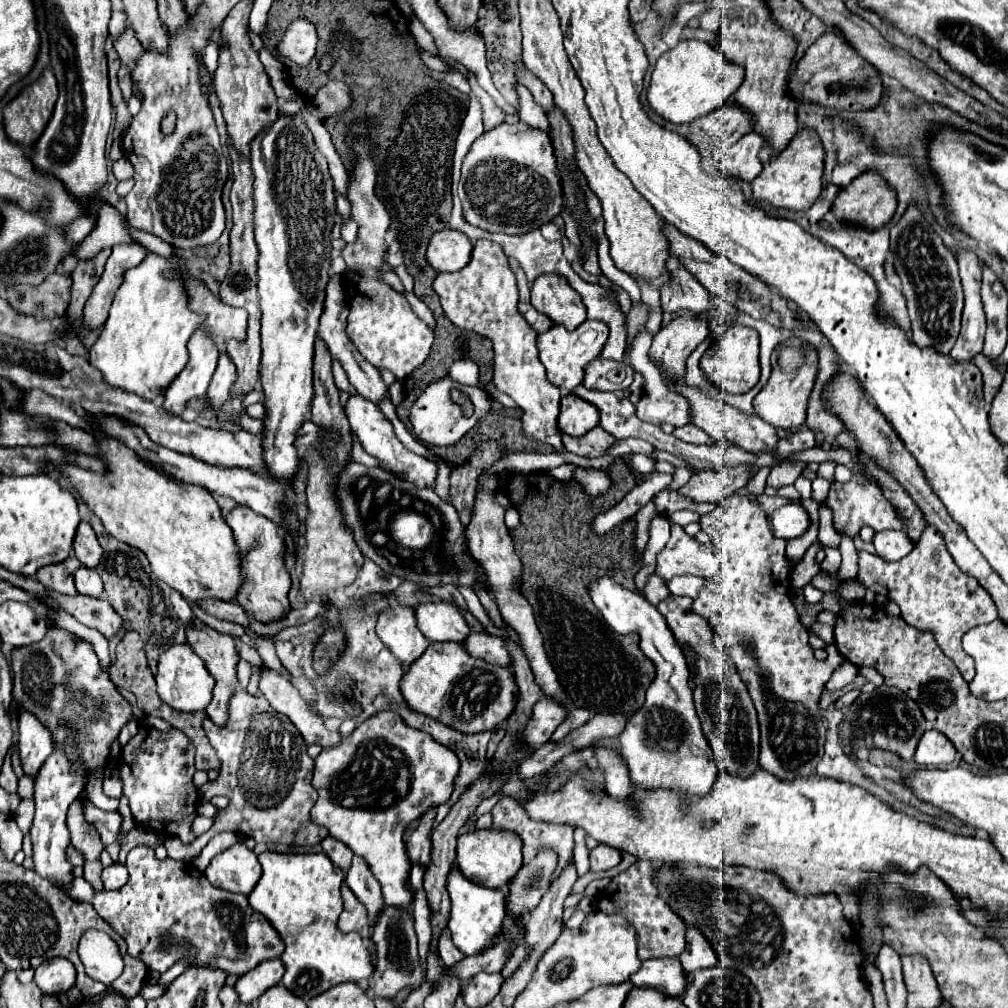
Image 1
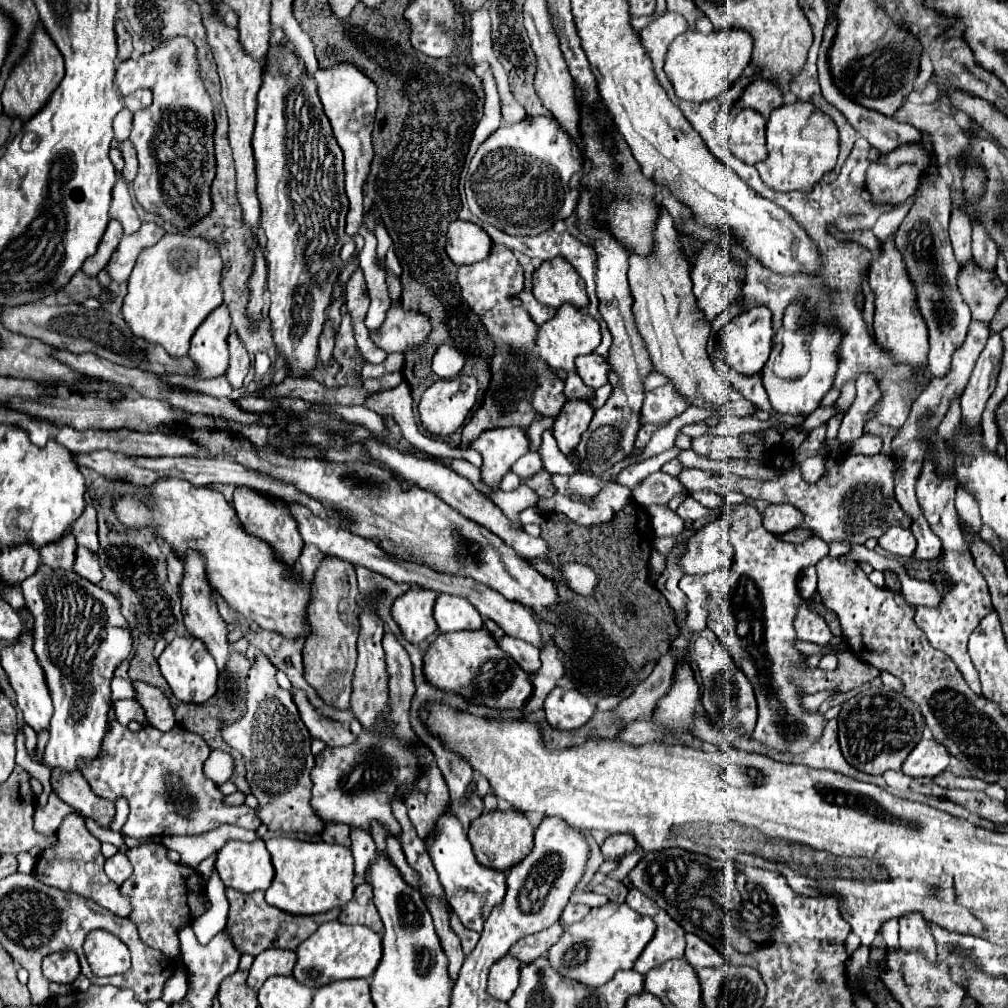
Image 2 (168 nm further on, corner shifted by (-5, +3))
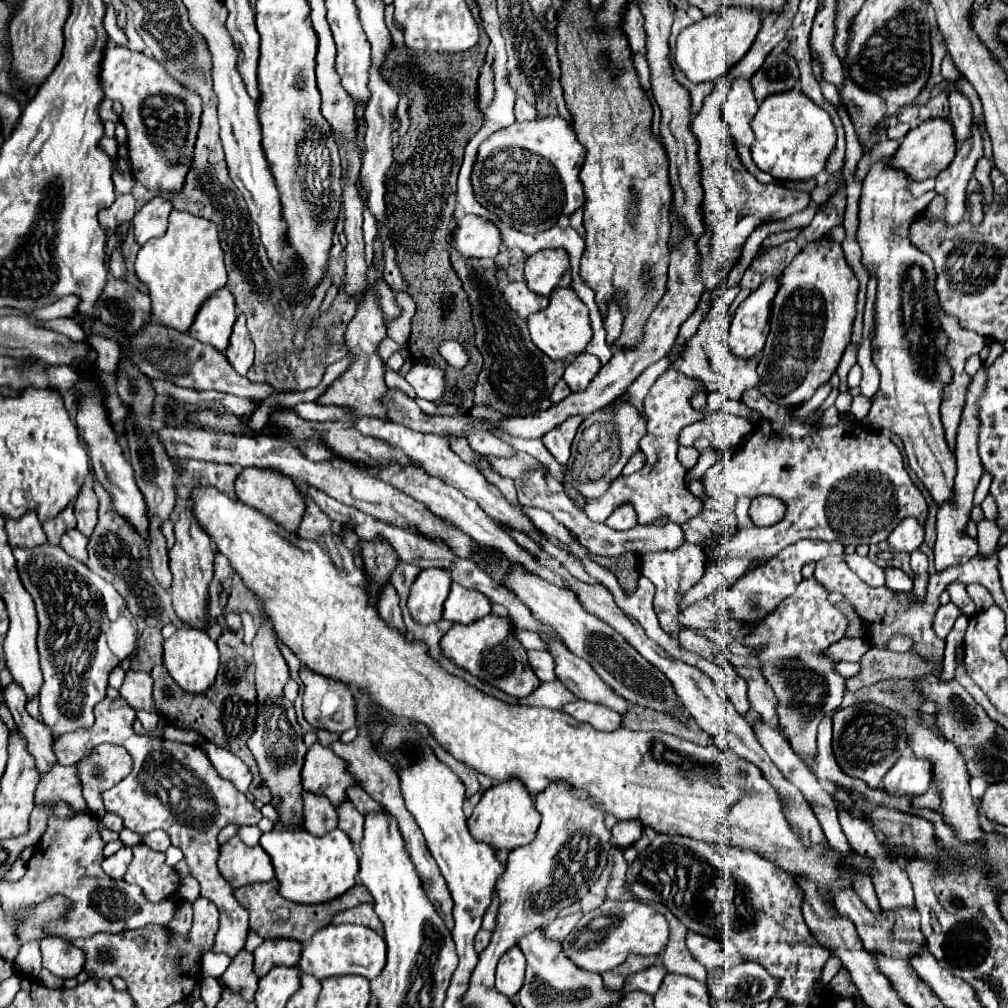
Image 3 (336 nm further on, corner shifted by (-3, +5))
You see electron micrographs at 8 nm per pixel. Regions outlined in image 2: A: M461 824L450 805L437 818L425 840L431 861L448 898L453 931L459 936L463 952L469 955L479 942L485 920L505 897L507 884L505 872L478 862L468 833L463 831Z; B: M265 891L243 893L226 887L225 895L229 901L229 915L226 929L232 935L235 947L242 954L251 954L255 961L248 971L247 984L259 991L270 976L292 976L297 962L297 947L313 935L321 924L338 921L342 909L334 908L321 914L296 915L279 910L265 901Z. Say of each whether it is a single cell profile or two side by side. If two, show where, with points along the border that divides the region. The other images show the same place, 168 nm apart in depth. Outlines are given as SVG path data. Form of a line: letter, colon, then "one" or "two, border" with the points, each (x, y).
A: two, border (451, 909), (466, 928), (479, 933)
B: two, border (295, 951), (292, 949), (268, 947), (254, 957)

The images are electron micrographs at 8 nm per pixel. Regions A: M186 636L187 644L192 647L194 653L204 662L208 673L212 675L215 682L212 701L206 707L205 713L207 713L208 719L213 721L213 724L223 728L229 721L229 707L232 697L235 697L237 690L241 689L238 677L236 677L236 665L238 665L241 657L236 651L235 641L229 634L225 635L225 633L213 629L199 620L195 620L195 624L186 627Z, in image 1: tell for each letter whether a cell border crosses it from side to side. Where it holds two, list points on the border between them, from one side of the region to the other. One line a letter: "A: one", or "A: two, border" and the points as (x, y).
A: one

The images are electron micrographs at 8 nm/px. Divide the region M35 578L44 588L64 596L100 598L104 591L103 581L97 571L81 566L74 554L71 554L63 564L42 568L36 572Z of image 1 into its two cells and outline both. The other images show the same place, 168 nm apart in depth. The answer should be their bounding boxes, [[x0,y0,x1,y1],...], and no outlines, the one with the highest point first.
[[35,554,81,597],[75,566,104,598]]

